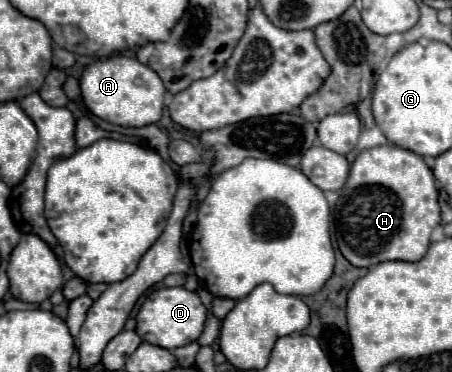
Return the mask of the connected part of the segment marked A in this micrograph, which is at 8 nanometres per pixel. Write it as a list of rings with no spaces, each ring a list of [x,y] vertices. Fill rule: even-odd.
[[[112,55],[88,65],[80,77],[84,105],[100,119],[120,127],[144,127],[156,123],[164,109],[164,85],[160,77],[138,59]]]

